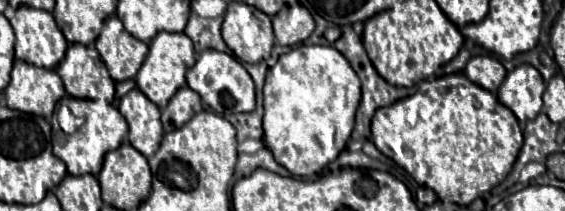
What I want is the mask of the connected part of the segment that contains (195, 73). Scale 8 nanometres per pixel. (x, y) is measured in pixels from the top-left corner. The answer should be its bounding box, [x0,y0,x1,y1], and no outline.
[186,50,256,116]

